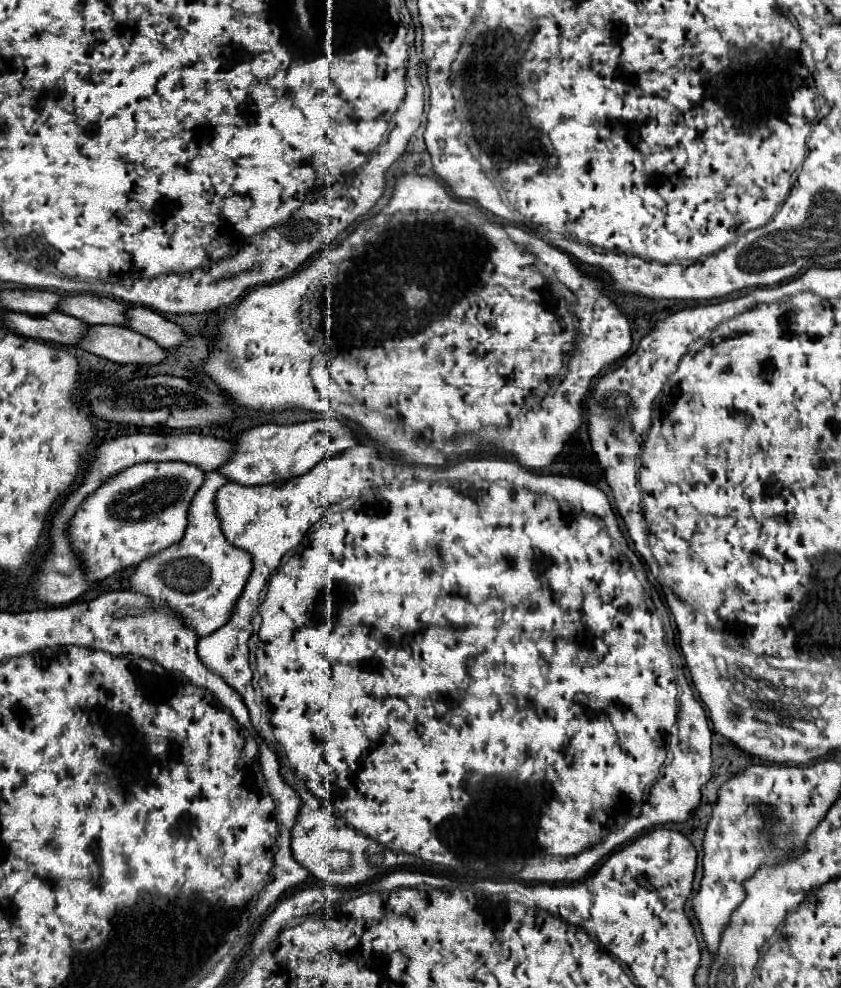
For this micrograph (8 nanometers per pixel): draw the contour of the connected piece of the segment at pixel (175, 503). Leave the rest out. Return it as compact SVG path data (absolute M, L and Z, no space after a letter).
M139 463L109 477L73 515L67 537L91 581L105 579L119 569L137 567L145 557L181 541L187 507L201 487L205 473L187 463Z

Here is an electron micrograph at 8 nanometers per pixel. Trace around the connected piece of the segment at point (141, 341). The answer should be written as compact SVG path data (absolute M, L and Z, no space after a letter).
M95 325L77 343L77 347L115 363L153 365L167 357L167 351L149 337L119 325Z

